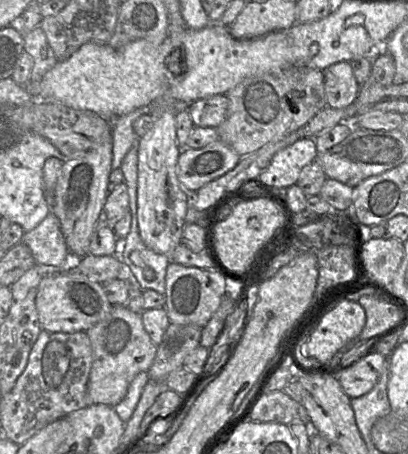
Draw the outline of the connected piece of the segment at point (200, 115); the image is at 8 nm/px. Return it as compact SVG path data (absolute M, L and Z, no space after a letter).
M216 94L199 99L188 106L188 111L194 127L217 128L227 117L228 98L225 94Z

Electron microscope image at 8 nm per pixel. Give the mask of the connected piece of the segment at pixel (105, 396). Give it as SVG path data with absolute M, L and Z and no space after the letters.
M113 305L107 317L88 329L86 334L92 347L92 365L87 383L89 405L114 407L123 400L134 377L151 367L157 345L146 332L141 314L132 312L125 305Z

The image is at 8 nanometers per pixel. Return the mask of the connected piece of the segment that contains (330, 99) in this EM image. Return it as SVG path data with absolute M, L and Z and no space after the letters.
M341 61L322 70L326 106L343 108L352 104L360 89L350 62Z

